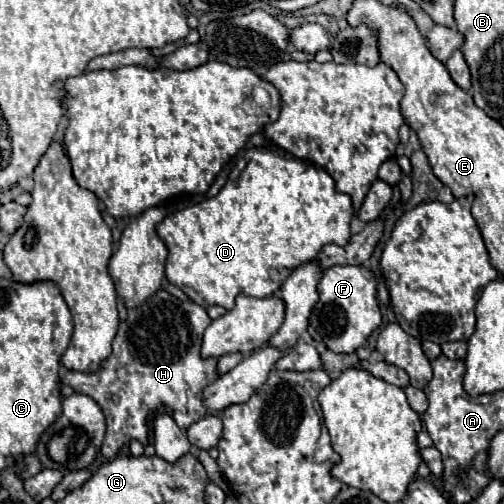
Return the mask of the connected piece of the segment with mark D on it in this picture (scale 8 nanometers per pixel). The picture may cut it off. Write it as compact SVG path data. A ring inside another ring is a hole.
M275 146L248 149L233 166L227 184L215 198L165 216L157 234L167 244L169 256L165 276L181 288L195 304L233 308L239 294L267 298L273 296L295 268L315 260L325 244L345 246L351 238L349 222L353 218L351 198L335 190L333 178L315 162L299 160Z

